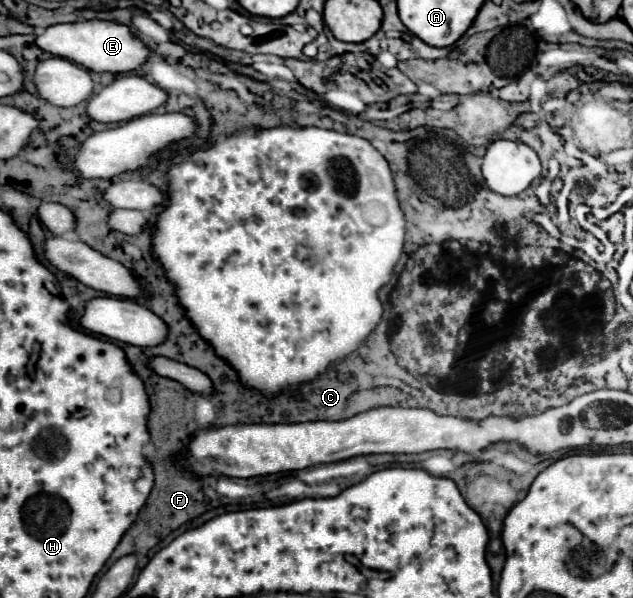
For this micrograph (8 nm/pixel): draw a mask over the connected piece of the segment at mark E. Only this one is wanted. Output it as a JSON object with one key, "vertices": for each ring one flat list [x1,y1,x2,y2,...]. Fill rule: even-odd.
{"vertices":[[81,21,81,23,53,25,35,37,35,45,41,51,51,53,55,57,71,59,73,63,89,71,111,71,111,73,129,73,141,67,149,55,147,47,131,35,129,27,109,21]]}

